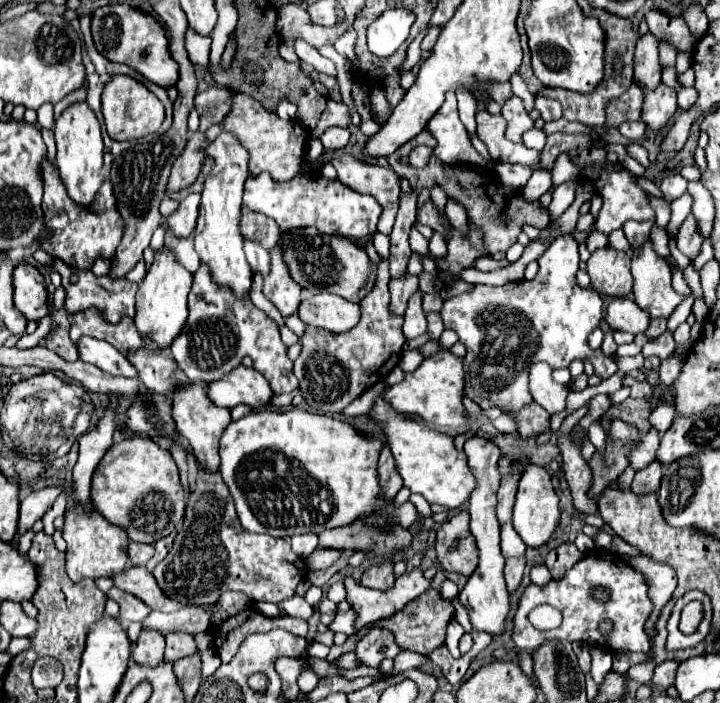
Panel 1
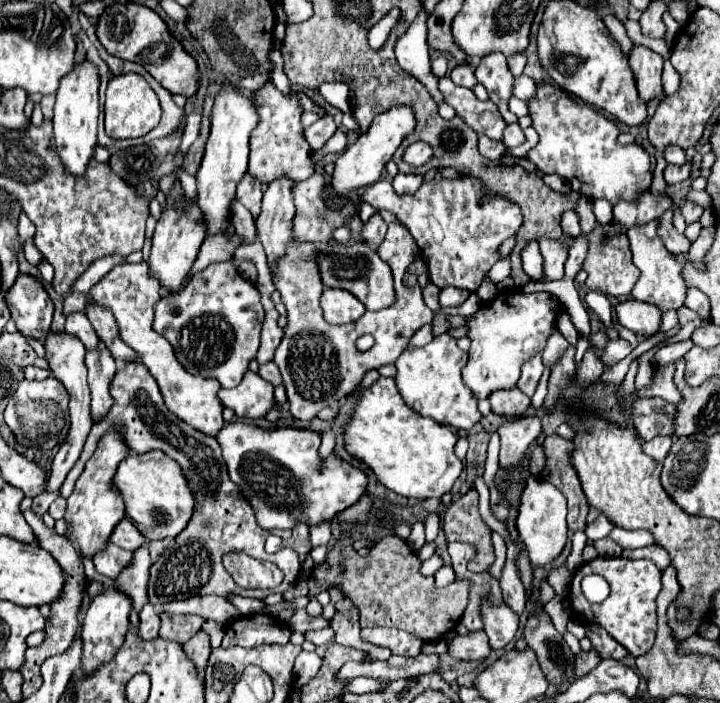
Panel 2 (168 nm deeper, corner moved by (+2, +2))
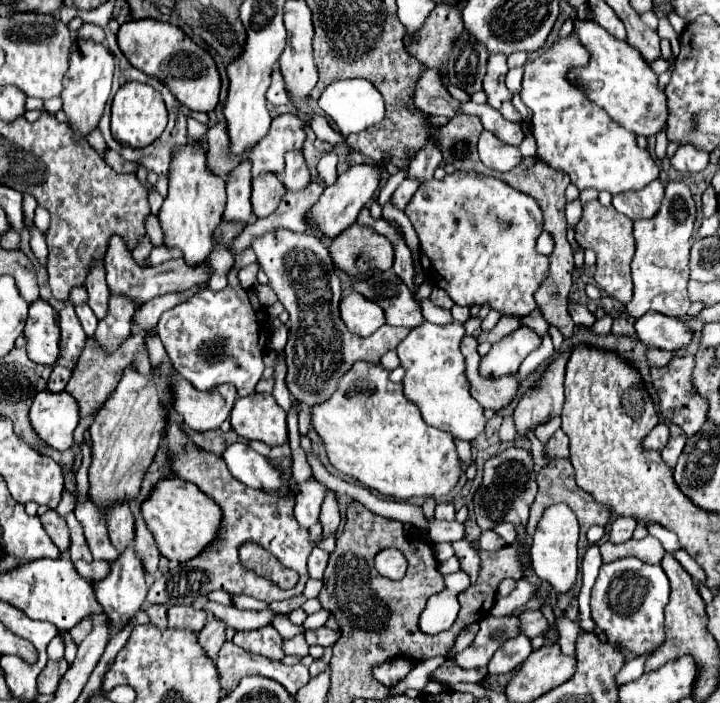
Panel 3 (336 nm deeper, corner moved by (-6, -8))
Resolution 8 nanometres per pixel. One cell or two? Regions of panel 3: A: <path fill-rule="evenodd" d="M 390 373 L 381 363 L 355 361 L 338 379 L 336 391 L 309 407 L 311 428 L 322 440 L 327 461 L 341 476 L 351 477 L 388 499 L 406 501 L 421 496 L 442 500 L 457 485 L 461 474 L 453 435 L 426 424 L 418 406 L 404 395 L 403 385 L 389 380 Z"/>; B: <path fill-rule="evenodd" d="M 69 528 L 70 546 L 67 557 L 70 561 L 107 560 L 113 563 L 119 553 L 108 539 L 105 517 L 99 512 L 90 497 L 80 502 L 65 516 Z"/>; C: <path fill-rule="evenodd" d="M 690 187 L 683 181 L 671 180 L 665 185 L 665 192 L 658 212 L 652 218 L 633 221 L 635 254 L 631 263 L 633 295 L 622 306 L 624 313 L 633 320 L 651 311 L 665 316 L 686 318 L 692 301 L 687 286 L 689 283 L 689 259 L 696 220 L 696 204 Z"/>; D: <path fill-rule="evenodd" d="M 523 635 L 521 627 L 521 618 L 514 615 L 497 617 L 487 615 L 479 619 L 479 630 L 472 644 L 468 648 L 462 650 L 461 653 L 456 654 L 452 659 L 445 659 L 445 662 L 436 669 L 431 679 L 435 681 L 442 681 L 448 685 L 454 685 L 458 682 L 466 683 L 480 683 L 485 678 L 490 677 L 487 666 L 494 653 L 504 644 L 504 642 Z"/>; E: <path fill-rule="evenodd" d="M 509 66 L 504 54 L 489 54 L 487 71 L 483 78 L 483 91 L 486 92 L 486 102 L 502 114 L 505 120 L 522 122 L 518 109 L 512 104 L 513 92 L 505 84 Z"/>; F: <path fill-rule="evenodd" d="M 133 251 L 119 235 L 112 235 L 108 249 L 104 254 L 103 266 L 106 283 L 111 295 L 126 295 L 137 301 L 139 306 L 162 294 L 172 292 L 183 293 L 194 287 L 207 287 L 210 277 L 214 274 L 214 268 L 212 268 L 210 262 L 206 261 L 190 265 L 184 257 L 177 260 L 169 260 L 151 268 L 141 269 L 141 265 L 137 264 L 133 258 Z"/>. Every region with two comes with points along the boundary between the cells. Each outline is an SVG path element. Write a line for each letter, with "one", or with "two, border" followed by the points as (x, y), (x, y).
A: one
B: two, border (73, 510), (77, 521), (83, 529), (83, 536), (93, 559)
C: one
D: two, border (450, 660), (455, 661), (462, 667), (486, 667)
E: one
F: one

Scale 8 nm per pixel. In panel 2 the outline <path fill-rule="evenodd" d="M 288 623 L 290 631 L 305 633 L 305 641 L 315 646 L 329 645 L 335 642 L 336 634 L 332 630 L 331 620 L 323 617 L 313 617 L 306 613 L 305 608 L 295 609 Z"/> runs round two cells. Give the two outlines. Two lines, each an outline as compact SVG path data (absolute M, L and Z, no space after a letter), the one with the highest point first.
M305 608L295 609L292 619L288 623L290 631L305 633L310 630L320 630L321 628L331 628L331 620L323 617L313 617L306 613Z
M324 628L320 630L310 630L304 634L305 641L310 641L315 646L329 645L335 642L336 634L331 628Z

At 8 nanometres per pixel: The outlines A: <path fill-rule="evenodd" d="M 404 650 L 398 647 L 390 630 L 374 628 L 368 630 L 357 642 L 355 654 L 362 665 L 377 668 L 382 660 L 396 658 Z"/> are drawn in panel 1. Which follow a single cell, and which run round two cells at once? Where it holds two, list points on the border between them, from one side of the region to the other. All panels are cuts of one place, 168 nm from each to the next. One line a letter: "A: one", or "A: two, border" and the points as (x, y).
A: one

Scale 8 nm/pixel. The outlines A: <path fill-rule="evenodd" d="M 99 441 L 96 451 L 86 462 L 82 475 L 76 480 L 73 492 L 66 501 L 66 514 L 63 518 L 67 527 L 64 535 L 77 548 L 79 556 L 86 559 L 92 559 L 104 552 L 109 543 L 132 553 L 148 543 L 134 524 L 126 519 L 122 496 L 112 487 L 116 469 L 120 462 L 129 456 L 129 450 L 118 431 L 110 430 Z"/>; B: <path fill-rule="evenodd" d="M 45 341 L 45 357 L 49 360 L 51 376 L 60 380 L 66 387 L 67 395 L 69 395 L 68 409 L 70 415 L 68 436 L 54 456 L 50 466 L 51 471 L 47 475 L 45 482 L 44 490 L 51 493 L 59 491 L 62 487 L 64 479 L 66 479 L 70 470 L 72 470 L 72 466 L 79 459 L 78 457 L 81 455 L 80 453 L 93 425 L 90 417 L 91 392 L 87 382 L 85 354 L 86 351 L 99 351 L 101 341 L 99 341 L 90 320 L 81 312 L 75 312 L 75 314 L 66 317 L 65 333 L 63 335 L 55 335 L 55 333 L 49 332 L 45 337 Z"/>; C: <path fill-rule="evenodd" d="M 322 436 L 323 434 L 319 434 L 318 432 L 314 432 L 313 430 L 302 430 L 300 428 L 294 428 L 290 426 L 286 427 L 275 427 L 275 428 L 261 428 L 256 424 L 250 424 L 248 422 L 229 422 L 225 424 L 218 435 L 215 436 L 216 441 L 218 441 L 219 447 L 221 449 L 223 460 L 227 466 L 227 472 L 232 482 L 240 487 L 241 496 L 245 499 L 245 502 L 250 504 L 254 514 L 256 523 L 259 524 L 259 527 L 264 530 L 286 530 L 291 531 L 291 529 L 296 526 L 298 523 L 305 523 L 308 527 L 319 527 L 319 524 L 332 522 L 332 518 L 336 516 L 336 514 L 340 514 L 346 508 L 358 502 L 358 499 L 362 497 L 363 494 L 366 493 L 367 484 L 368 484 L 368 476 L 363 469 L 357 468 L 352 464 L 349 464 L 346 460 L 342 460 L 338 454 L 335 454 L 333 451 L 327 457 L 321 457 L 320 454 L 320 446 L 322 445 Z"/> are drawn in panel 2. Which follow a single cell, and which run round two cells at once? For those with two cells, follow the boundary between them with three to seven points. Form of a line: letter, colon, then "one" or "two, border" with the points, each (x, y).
A: two, border (125, 517), (109, 535), (109, 542)
B: two, border (64, 333), (73, 335), (87, 350)
C: one

